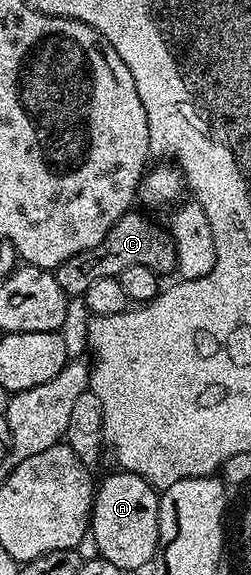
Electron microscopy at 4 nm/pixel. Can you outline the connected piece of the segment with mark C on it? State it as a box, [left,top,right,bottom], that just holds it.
[55,212,177,297]

